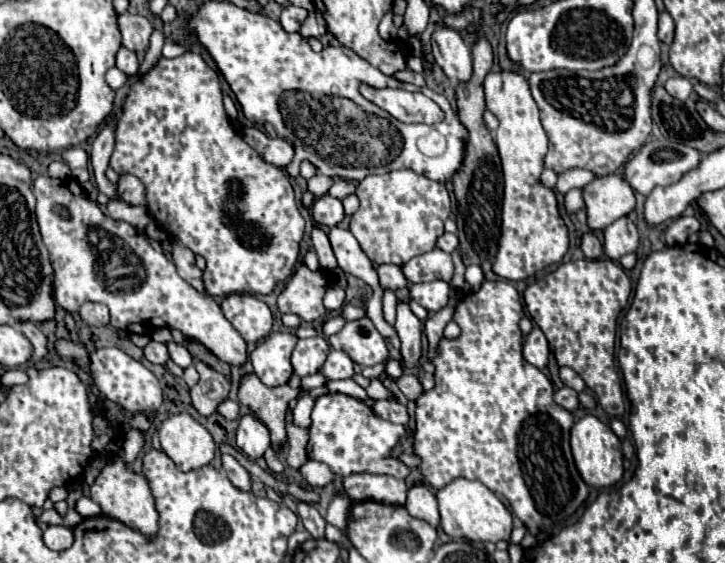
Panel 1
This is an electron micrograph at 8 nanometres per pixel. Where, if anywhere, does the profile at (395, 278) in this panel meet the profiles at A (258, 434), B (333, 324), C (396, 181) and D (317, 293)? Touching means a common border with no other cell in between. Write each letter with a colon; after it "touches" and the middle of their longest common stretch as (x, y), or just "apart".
A: apart
B: apart
C: touches (391, 264)
D: apart

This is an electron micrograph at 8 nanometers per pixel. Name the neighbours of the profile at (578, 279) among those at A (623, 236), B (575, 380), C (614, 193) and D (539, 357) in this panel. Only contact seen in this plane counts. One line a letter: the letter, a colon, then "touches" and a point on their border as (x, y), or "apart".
A: touches (611, 259)
B: touches (577, 374)
C: apart
D: touches (542, 331)

